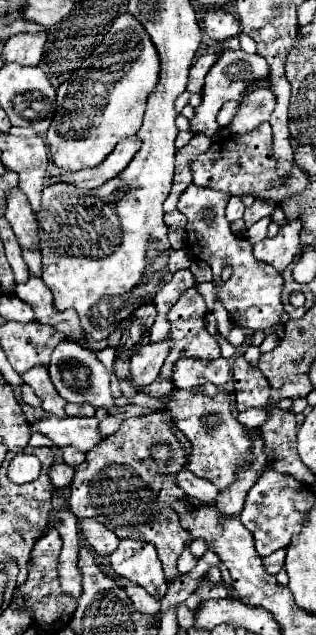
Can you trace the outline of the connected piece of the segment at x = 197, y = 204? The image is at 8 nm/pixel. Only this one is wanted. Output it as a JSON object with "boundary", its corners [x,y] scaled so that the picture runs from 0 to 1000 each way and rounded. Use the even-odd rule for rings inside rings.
{"boundary":[[[601,290],[563,315],[563,331],[595,343],[589,369],[601,372],[595,384],[614,391],[601,397],[627,409],[652,413],[671,422],[677,444],[696,444],[696,428],[703,428],[709,416],[734,419],[734,441],[696,444],[696,454],[690,454],[696,476],[722,488],[734,507],[747,513],[766,513],[766,517],[842,523],[848,517],[861,517],[886,504],[886,494],[899,488],[892,472],[886,472],[892,435],[861,419],[804,406],[797,384],[778,375],[753,375],[753,372],[734,369],[728,350],[712,340],[722,315],[728,315],[728,306],[715,306],[715,302],[627,296],[627,293]],[[652,328],[677,328],[677,334],[684,334],[677,353],[652,353],[652,343],[646,343]]]}

